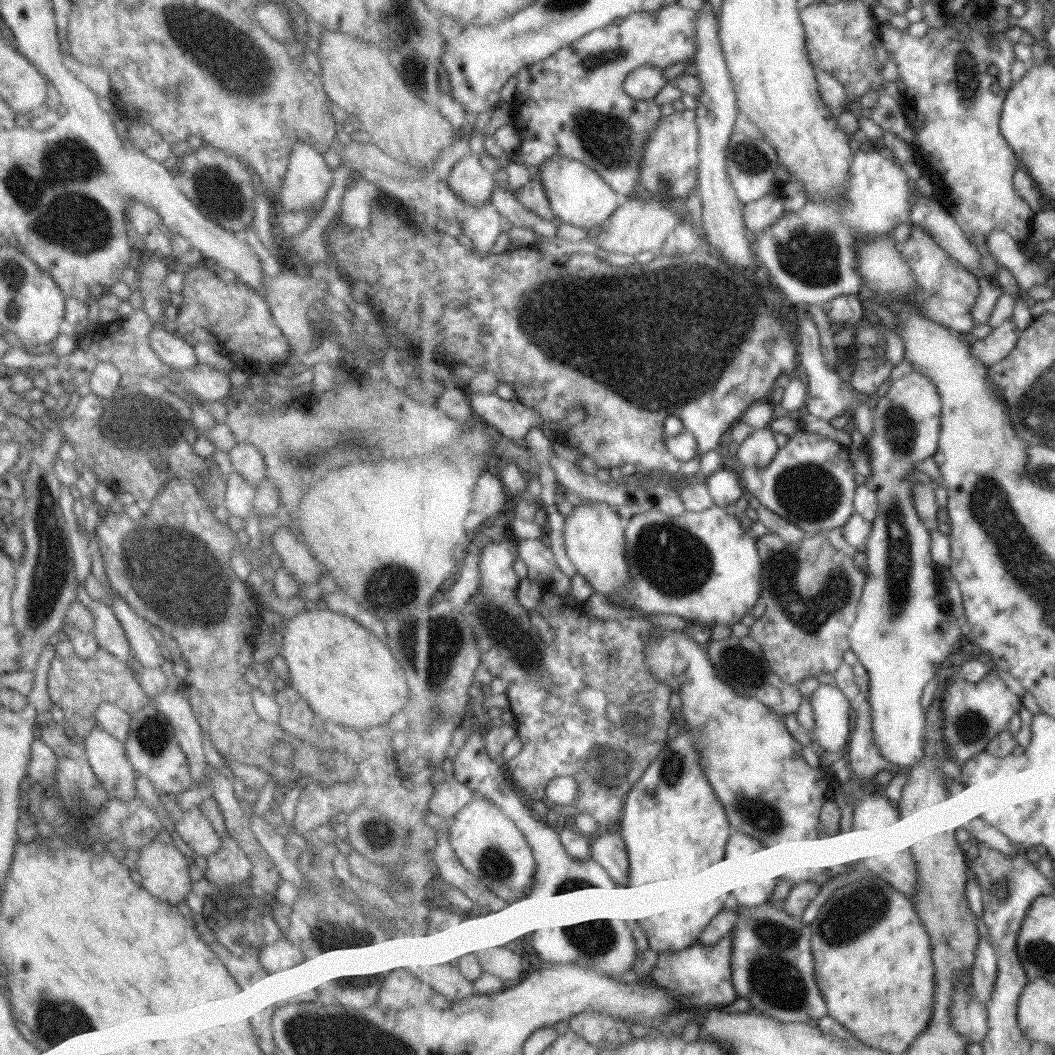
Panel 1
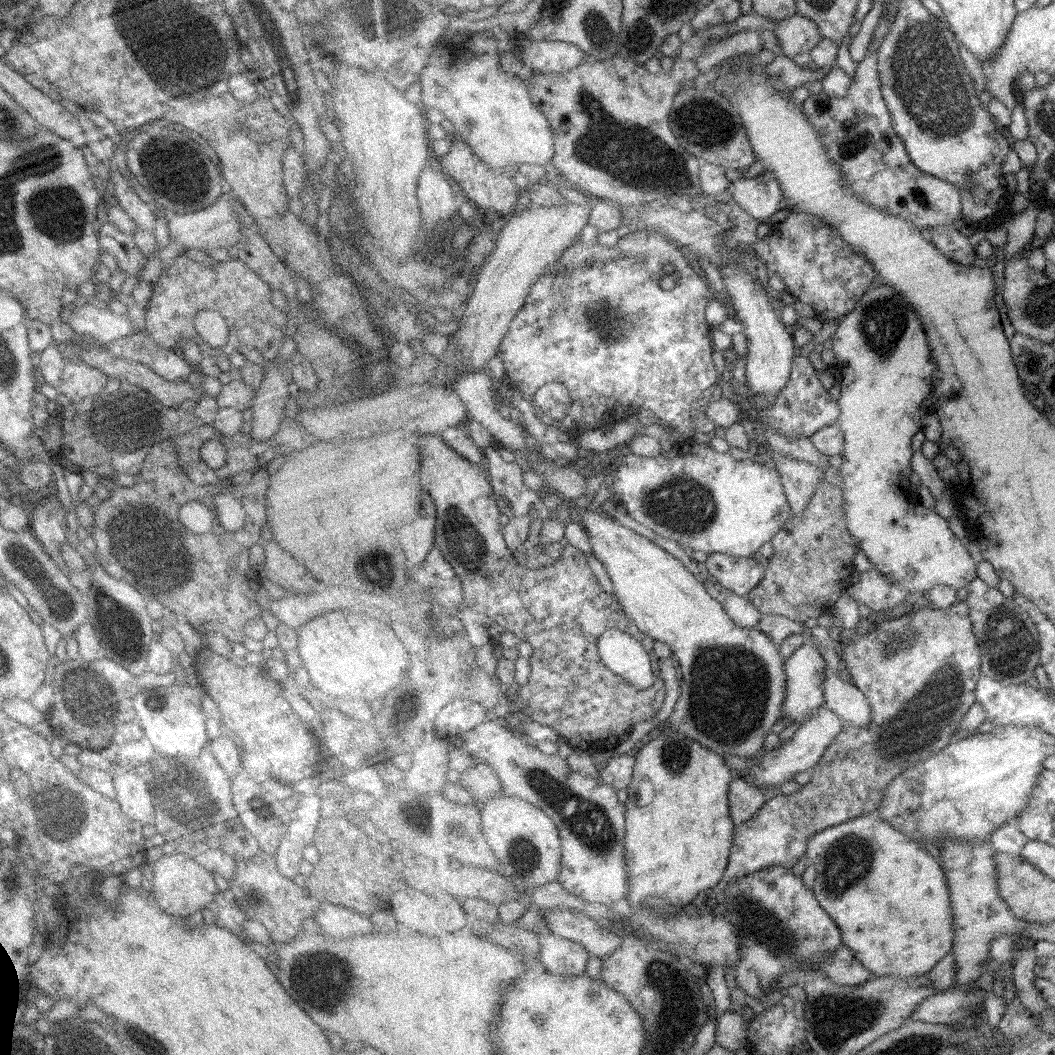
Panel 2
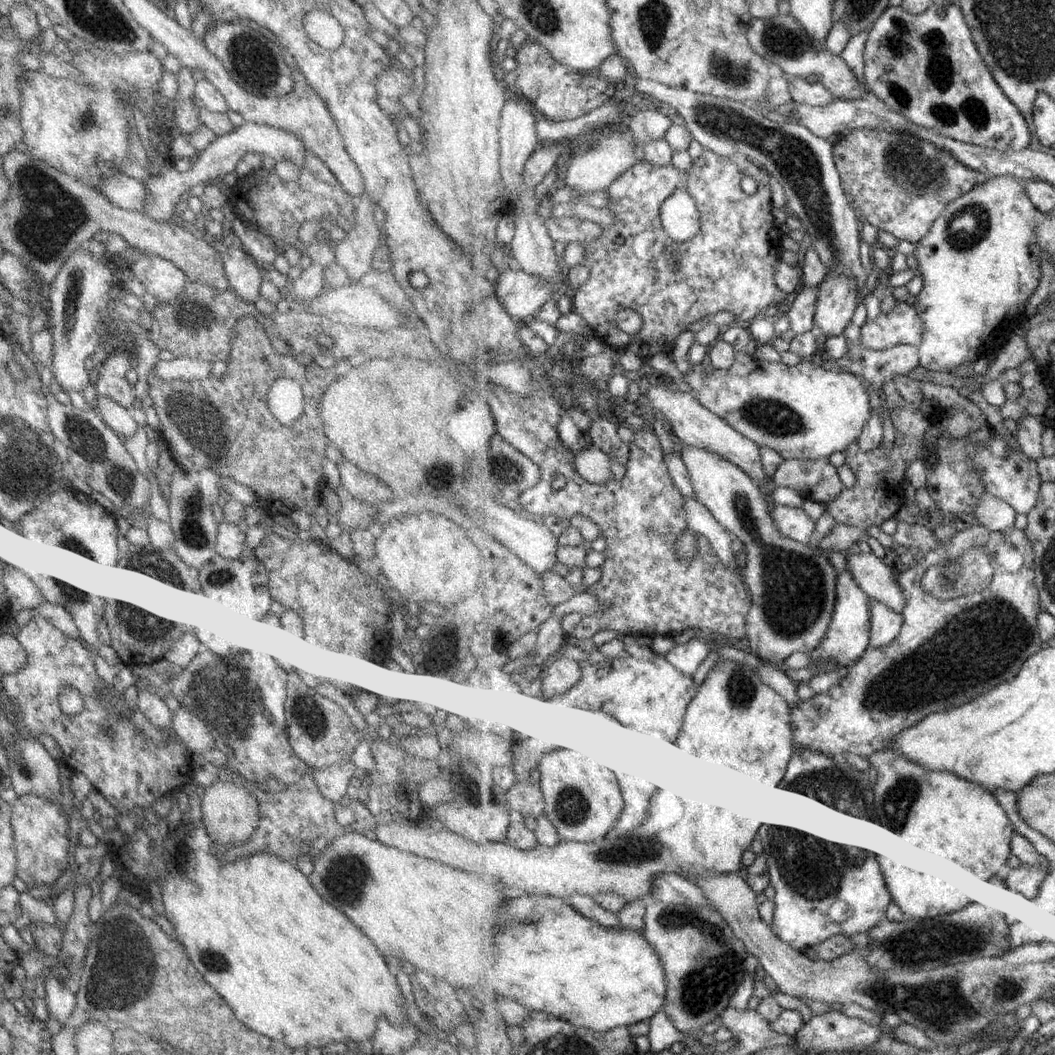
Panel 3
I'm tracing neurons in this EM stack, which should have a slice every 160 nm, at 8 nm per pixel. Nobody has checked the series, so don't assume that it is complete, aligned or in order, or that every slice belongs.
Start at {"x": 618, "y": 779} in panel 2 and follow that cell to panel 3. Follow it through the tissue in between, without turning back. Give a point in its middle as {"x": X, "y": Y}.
{"x": 688, "y": 657}

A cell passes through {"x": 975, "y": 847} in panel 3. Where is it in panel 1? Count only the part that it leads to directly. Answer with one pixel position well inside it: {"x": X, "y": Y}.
{"x": 875, "y": 963}

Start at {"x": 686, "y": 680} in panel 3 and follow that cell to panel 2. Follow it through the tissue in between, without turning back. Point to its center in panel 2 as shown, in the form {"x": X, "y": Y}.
{"x": 593, "y": 823}

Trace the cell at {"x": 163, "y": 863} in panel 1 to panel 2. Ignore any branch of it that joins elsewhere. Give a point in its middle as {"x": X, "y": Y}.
{"x": 180, "y": 886}

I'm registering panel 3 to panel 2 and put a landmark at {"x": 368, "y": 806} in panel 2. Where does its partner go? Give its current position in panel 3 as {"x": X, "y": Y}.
{"x": 417, "y": 723}

